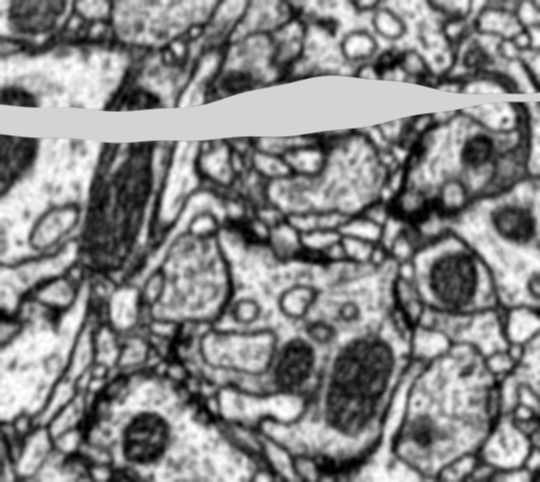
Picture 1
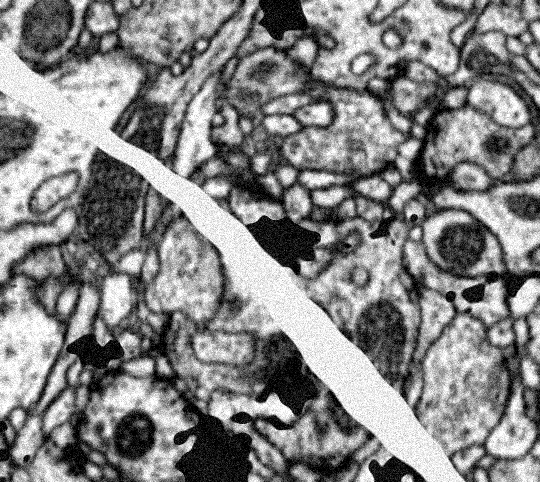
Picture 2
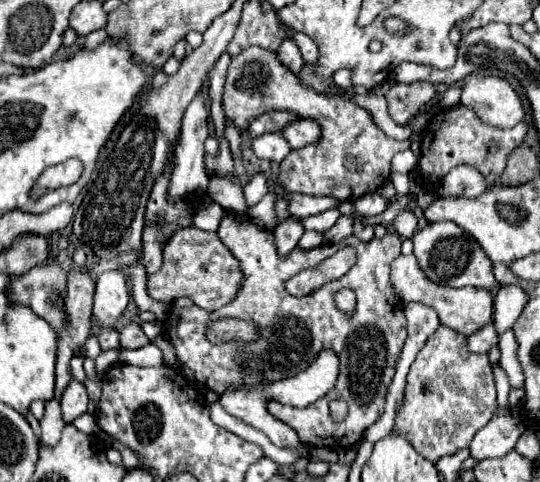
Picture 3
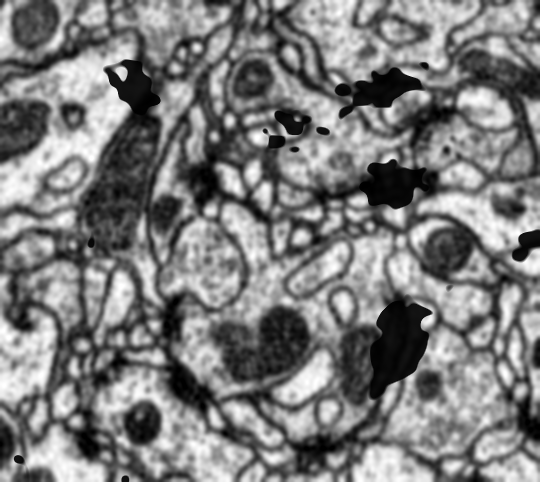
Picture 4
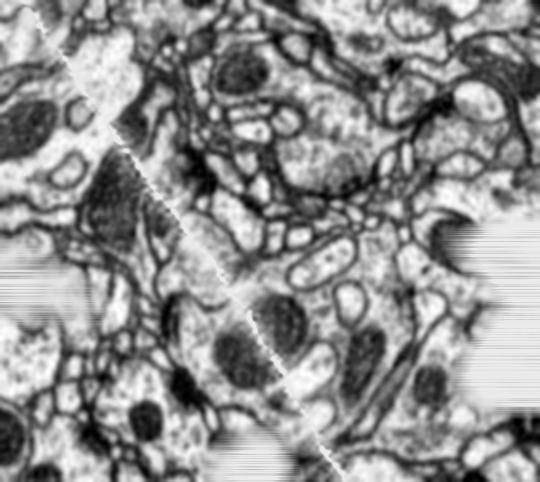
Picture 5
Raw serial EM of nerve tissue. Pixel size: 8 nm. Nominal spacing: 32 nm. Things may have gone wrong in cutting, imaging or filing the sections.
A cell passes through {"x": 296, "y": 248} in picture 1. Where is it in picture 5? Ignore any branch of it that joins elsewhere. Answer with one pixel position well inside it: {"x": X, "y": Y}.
{"x": 276, "y": 228}

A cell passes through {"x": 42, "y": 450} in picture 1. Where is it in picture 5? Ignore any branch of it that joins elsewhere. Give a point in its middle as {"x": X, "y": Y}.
{"x": 46, "y": 403}

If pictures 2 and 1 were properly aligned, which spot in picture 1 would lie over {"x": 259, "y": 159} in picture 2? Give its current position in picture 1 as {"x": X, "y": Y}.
{"x": 246, "y": 196}

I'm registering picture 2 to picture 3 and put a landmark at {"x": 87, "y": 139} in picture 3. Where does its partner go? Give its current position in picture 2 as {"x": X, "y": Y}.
{"x": 84, "y": 148}

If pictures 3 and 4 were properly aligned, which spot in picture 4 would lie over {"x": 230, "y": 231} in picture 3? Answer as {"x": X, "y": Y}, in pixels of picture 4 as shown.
{"x": 230, "y": 219}

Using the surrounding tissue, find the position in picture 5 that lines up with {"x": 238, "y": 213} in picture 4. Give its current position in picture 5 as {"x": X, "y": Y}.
{"x": 230, "y": 206}

